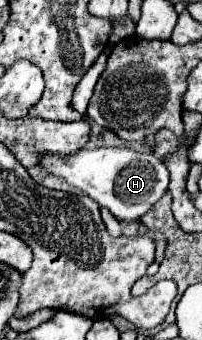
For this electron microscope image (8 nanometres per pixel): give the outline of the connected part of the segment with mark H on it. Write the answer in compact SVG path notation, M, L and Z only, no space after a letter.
M97 148L79 150L71 156L43 156L39 166L53 176L91 196L99 206L105 206L119 220L139 220L165 192L169 172L165 164L151 152L133 152L127 148Z

